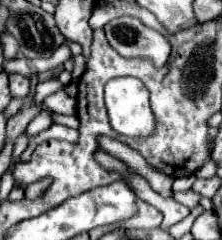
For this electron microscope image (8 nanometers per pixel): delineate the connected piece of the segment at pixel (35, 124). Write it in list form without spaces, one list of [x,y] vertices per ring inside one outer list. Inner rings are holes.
[[[43,107],[43,109],[39,111],[39,115],[27,125],[27,133],[29,133],[29,137],[31,137],[31,135],[37,135],[37,133],[43,131],[43,129],[47,129],[47,127],[53,123],[51,115],[53,115],[53,113],[51,113],[47,107]]]

